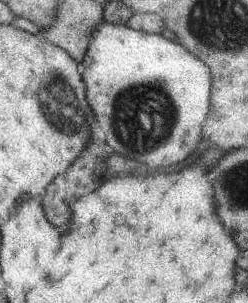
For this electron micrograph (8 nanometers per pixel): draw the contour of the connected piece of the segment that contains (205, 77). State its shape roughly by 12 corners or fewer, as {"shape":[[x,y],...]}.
{"shape":[[102,20],[81,75],[116,154],[198,148],[210,68]]}

